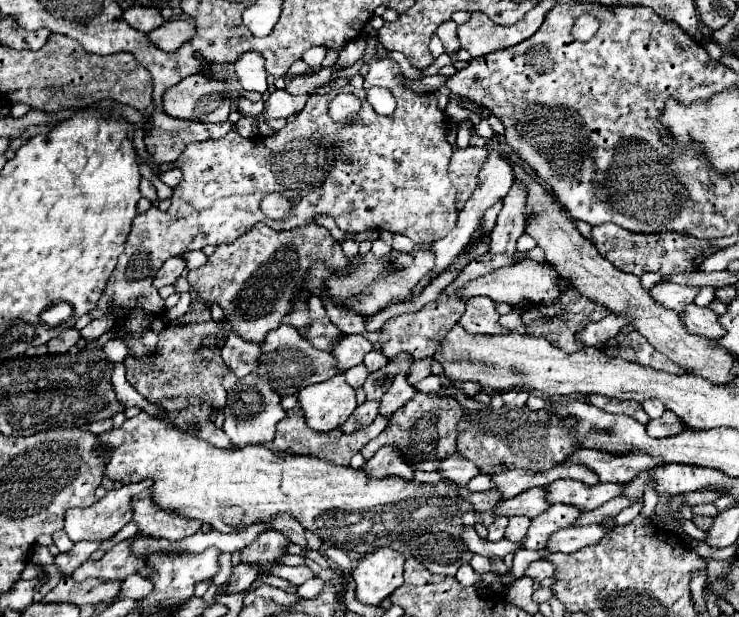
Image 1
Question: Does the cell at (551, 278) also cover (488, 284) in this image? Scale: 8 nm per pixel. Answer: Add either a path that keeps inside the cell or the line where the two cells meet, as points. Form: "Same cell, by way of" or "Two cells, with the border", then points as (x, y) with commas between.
Same cell, by way of (518, 277)

